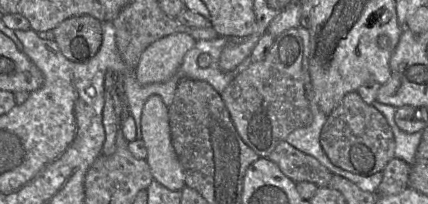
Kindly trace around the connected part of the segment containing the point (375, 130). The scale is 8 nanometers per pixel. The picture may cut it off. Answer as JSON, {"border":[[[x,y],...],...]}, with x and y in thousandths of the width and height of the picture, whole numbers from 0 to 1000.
{"border":[[[834,451],[808,461],[766,564],[748,706],[783,814],[841,863],[895,843],[923,770],[921,657],[902,578],[871,515],[853,505]]]}

